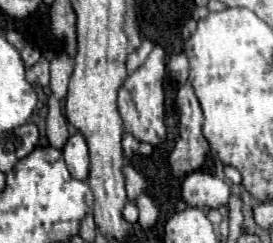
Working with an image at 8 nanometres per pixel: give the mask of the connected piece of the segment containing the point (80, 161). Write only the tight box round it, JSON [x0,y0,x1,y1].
[62,134,88,180]

